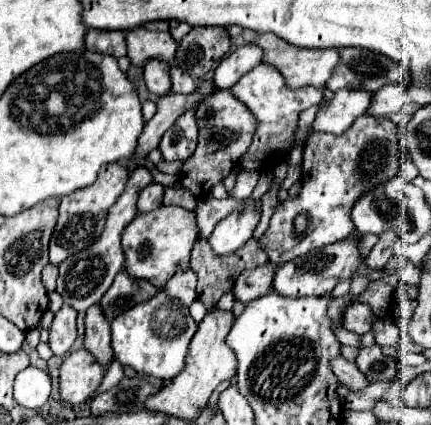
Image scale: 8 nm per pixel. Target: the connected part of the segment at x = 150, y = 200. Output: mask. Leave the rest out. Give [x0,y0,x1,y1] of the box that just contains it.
[137,182,163,212]

